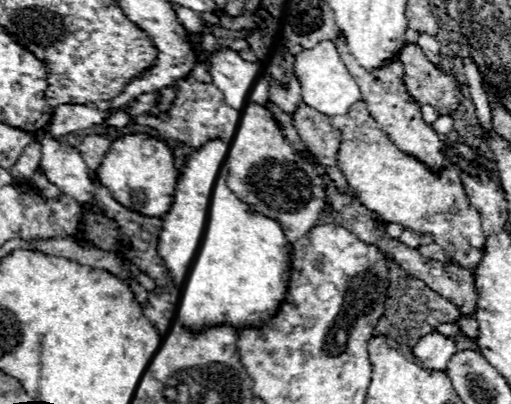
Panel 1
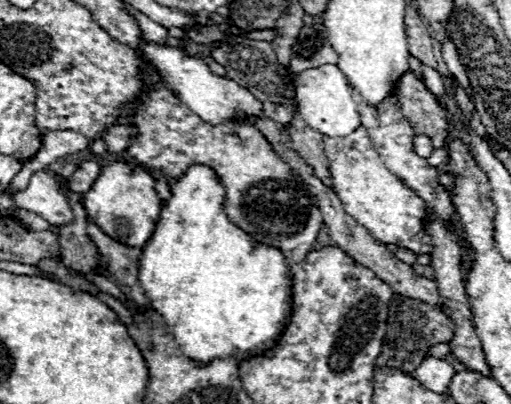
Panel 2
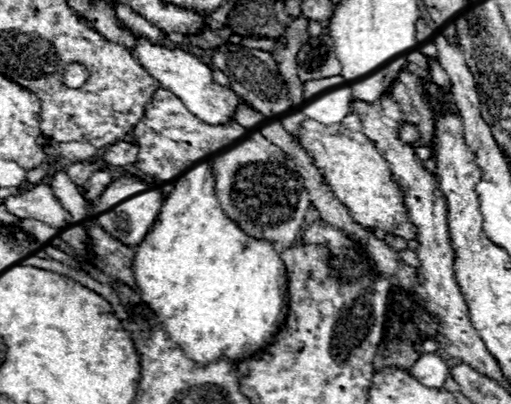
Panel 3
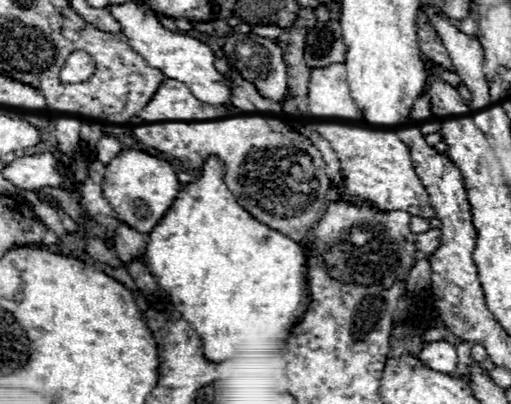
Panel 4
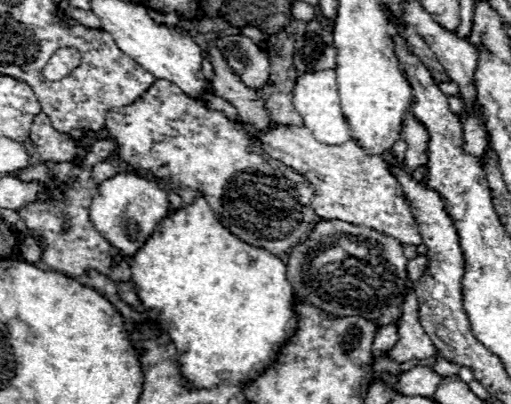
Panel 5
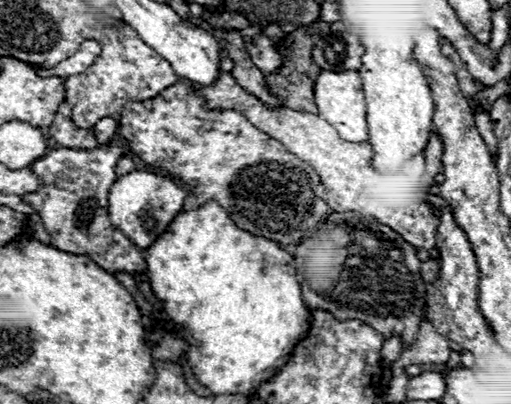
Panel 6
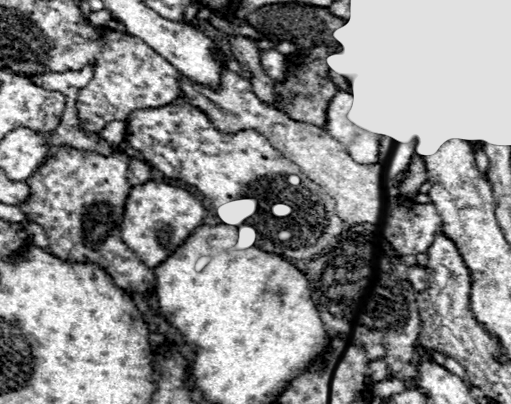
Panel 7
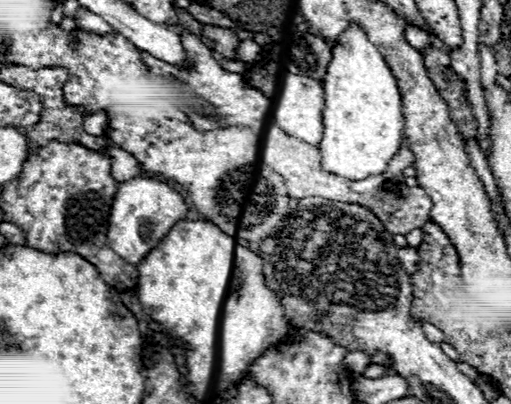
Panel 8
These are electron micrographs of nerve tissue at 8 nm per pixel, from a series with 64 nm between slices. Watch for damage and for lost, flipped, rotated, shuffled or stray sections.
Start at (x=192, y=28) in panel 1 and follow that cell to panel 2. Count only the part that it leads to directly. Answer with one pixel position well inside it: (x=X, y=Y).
(x=157, y=34)

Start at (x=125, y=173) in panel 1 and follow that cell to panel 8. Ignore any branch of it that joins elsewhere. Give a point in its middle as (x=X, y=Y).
(x=143, y=211)

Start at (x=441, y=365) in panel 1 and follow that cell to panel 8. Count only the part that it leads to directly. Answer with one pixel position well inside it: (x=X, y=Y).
(x=374, y=393)

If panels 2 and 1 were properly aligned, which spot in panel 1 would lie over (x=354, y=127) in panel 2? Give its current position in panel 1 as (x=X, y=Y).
(x=355, y=104)

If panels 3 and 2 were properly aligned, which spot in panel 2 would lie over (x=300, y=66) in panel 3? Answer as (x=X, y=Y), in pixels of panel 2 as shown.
(x=295, y=55)

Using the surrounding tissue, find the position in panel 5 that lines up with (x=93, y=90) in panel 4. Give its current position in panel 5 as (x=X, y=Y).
(x=81, y=85)

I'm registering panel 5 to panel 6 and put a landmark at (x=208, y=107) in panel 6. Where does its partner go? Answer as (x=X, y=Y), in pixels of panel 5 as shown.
(x=191, y=109)

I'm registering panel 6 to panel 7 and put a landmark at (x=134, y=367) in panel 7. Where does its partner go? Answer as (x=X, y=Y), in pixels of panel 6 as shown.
(x=129, y=352)

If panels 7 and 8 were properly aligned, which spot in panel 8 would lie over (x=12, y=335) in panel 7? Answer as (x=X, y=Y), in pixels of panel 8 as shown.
(x=0, y=336)

